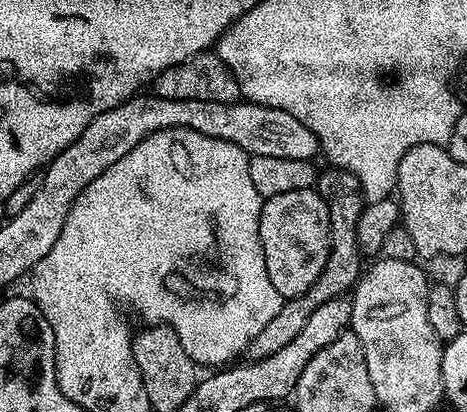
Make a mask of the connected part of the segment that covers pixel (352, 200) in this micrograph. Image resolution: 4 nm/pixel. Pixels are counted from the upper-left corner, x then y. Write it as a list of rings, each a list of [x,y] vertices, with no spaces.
[[[333,167],[323,168],[318,174],[316,182],[316,191],[324,199],[328,207],[328,223],[330,224],[330,250],[328,259],[324,261],[324,271],[304,295],[295,295],[295,297],[283,300],[280,311],[256,335],[256,339],[250,341],[248,357],[251,361],[268,359],[268,355],[276,355],[276,351],[281,351],[292,339],[296,339],[296,334],[304,328],[304,323],[308,323],[308,318],[319,309],[323,303],[328,303],[328,299],[345,297],[358,284],[358,278],[364,272],[364,254],[362,248],[358,245],[356,239],[356,223],[360,223],[362,209],[368,204],[362,195],[360,179],[352,175],[352,171],[335,169]]]

